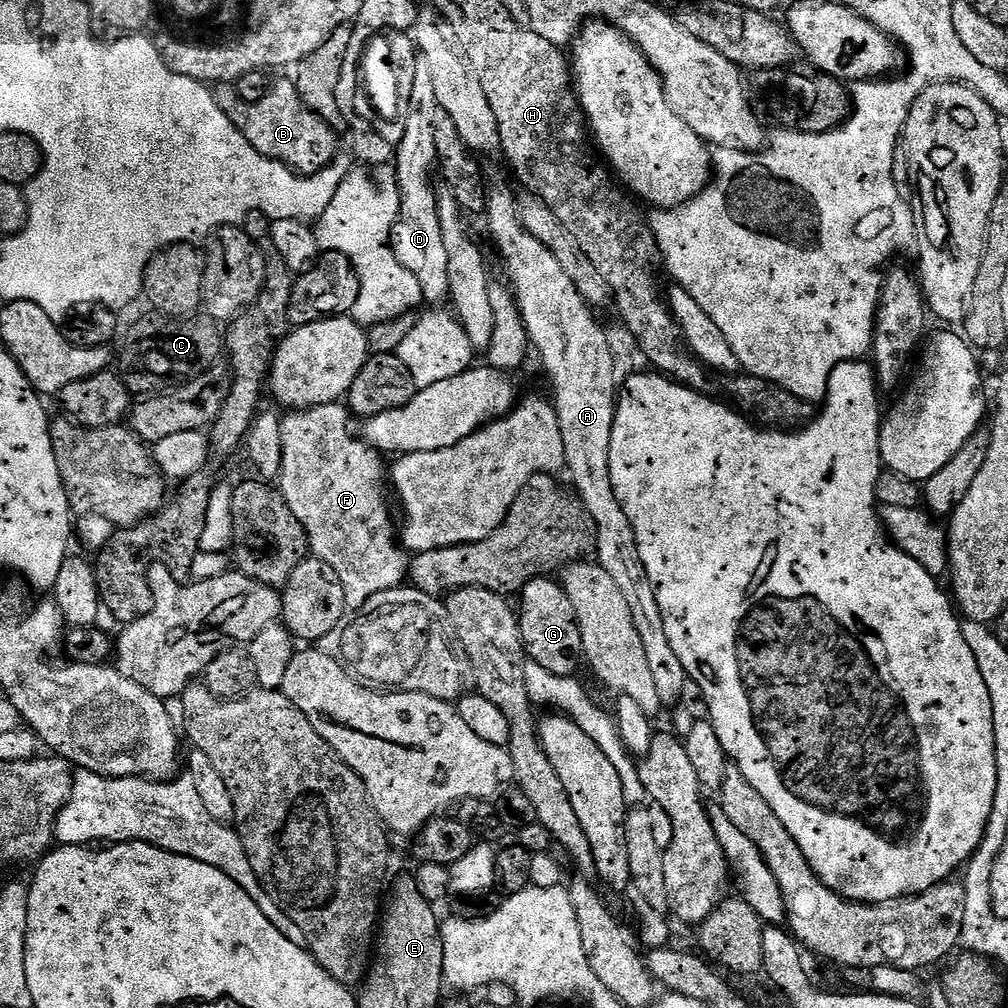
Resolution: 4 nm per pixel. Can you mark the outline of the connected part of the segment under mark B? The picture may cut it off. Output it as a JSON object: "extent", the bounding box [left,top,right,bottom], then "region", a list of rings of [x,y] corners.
{"extent":[214,79,338,176],"region":[[[277,79],[266,98],[262,98],[262,102],[242,102],[231,84],[215,85],[214,95],[218,110],[222,110],[226,118],[230,118],[242,138],[246,138],[246,142],[250,142],[250,146],[254,146],[258,154],[286,165],[299,175],[309,176],[320,172],[321,169],[327,168],[338,154],[337,129],[305,106],[291,79]]]}

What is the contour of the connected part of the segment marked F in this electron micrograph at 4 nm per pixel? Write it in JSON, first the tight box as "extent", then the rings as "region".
{"extent":[278,402,410,612],"region":[[[338,402],[287,413],[280,421],[283,465],[278,487],[302,523],[309,553],[336,572],[346,607],[356,612],[374,594],[399,587],[407,577],[410,560],[394,540],[382,488],[383,455],[361,437],[354,437],[348,420],[349,409]]]}

